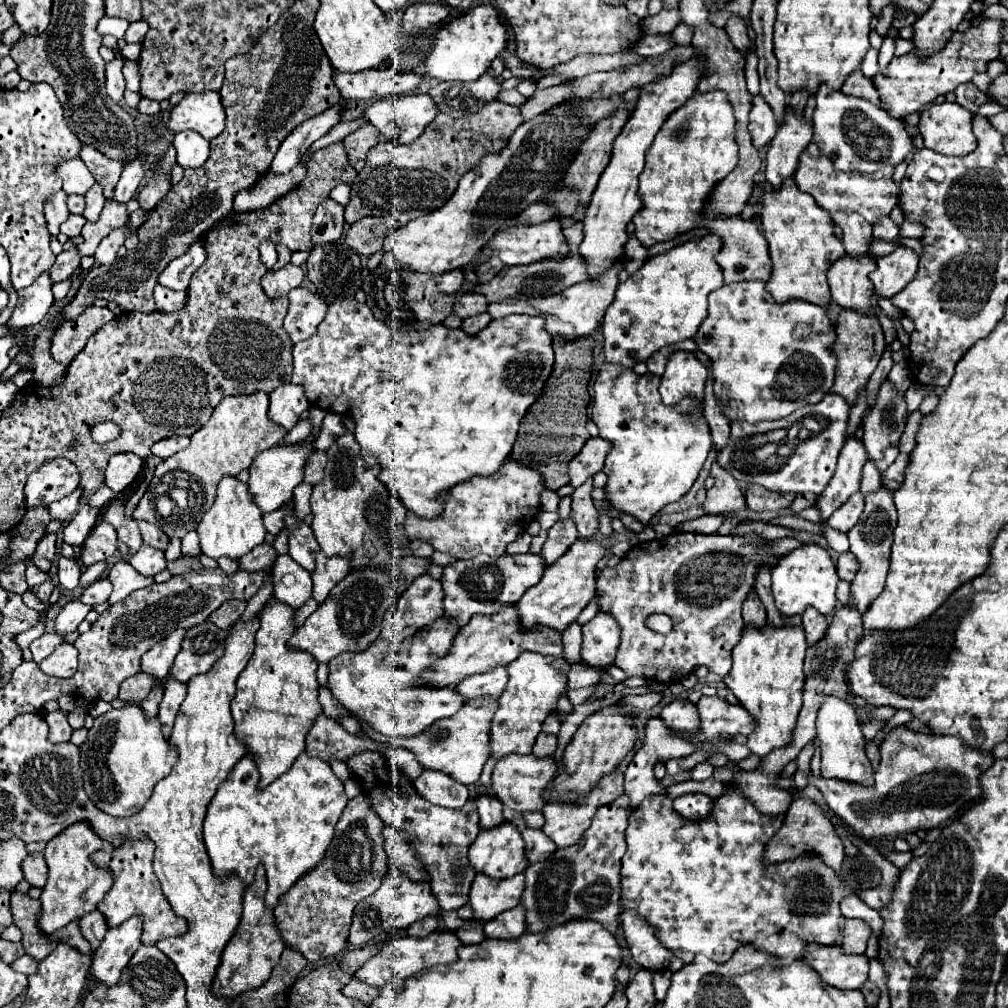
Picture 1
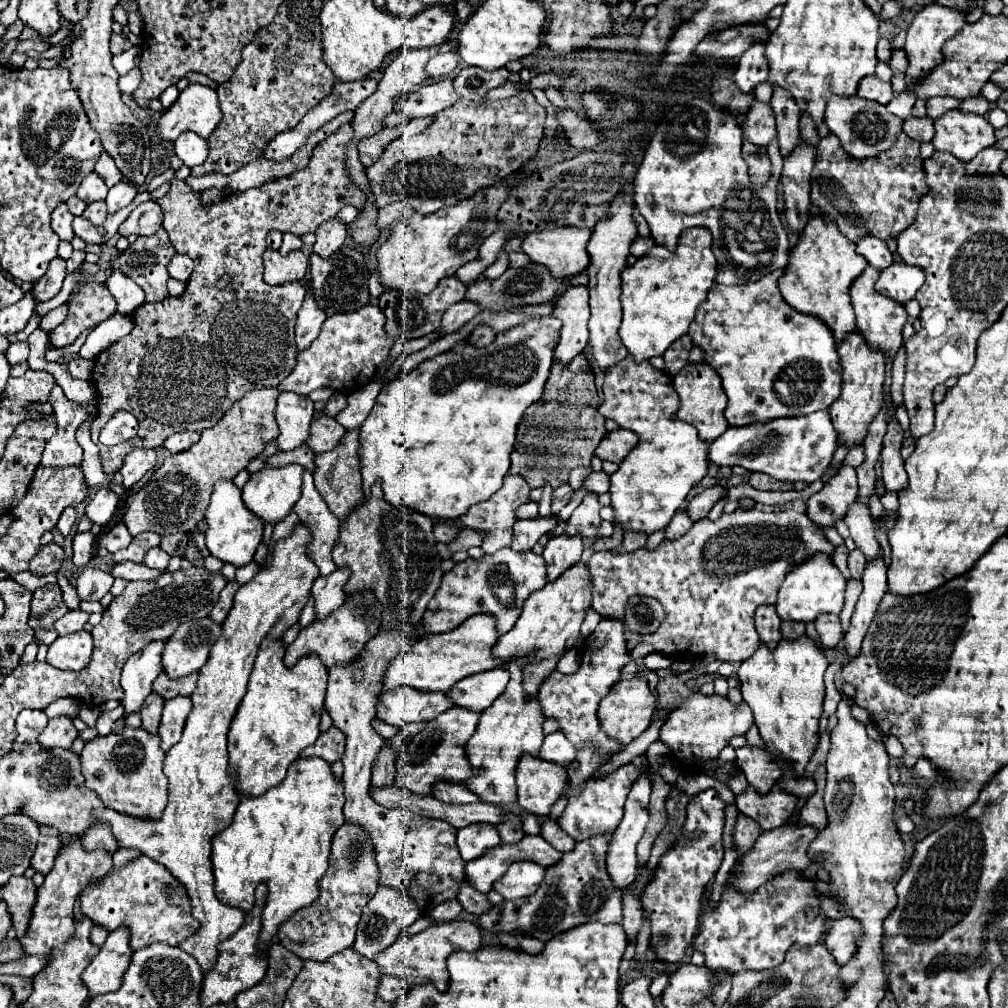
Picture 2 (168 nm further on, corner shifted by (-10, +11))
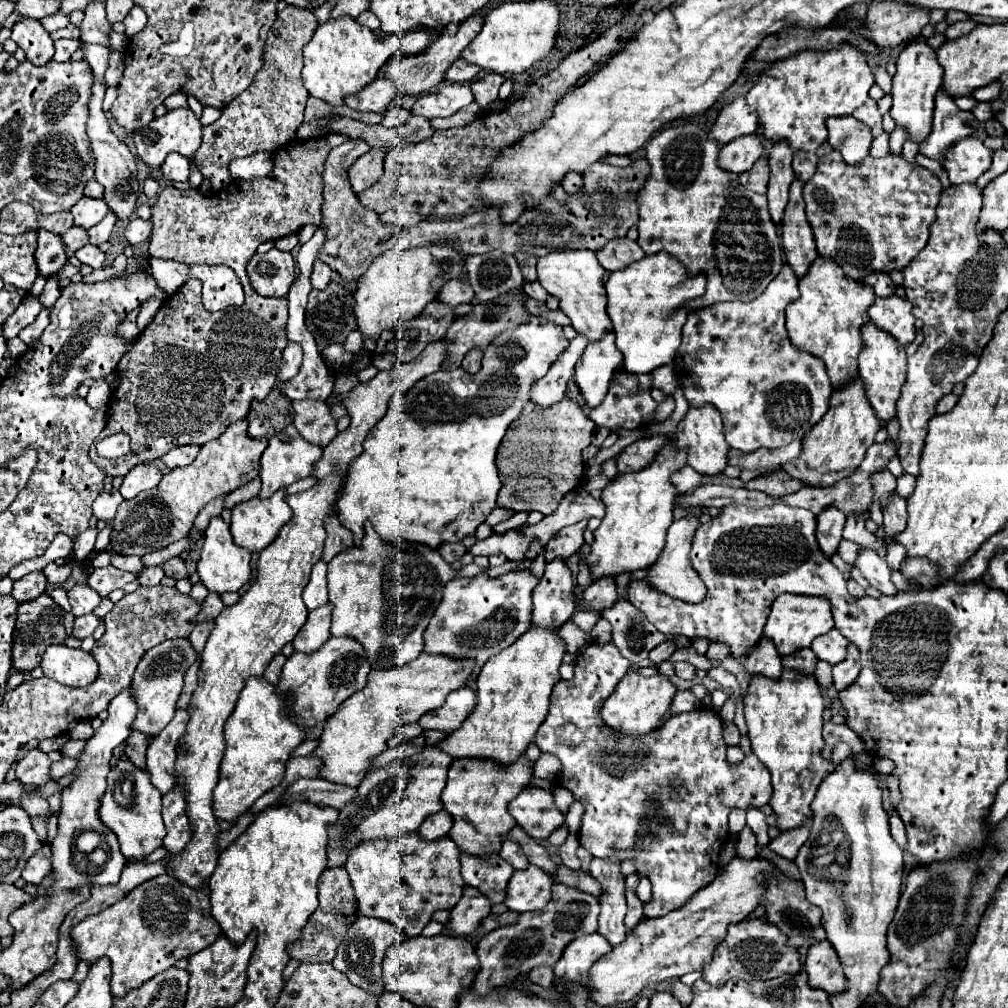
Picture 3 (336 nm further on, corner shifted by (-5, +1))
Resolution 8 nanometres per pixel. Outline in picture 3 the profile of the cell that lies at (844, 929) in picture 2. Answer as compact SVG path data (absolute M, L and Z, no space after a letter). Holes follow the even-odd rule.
M828 939L814 943L808 949L806 971L812 987L824 989L826 993L844 991L844 973L842 973L838 955L834 947L828 943Z

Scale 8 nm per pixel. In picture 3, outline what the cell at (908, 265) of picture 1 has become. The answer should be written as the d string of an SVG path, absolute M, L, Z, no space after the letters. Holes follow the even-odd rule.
M896 293L882 299L876 297L872 307L868 309L868 315L876 325L884 331L888 331L900 345L906 345L914 341L914 315L912 315L912 303L906 297L898 297Z

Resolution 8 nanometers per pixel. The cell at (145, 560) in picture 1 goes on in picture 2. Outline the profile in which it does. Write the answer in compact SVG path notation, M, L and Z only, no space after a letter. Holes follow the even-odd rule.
M153 547L147 551L145 555L145 565L151 567L151 569L159 569L159 571L165 571L167 565L169 565L169 555L161 549L161 547Z

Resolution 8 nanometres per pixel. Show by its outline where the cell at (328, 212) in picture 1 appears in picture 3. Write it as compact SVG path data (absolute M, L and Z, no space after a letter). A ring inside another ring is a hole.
M316 257L314 271L312 271L312 287L324 289L328 285L328 281L330 281L330 275L332 275L332 269L320 257Z

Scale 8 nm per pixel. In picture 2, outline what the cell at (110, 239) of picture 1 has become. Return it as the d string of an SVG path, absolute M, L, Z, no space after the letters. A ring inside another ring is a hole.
M155 201L141 203L131 211L131 215L121 223L119 235L127 237L131 233L135 235L153 235L159 231L163 221L163 211Z

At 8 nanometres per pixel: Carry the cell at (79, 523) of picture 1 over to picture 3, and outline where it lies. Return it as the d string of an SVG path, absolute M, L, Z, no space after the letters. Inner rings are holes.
M112 489L112 491L102 491L100 495L98 495L98 499L94 501L94 517L98 519L98 521L110 521L110 519L114 519L114 515L116 515L116 509L118 509L118 505L124 501L124 497L116 491L116 489Z

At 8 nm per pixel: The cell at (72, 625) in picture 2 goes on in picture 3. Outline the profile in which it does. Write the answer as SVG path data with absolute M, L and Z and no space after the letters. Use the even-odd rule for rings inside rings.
M92 613L82 615L82 617L76 617L74 619L74 627L72 627L72 635L78 637L78 639L84 639L84 637L88 637L88 635L94 633L94 629L98 627L100 621L102 619L96 617L96 615L92 615Z

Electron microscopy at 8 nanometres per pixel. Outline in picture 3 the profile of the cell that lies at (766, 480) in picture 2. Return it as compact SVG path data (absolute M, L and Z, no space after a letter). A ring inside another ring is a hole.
M768 475L768 479L752 479L744 485L746 489L758 489L770 497L784 497L788 493L794 493L802 489L802 481L792 479L790 475Z

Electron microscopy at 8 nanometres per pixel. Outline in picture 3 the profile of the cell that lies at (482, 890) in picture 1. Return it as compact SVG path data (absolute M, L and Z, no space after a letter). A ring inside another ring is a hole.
M530 865L524 871L514 871L506 887L504 905L516 913L544 909L552 895L550 887L552 877L546 875L546 871L542 871L536 865Z

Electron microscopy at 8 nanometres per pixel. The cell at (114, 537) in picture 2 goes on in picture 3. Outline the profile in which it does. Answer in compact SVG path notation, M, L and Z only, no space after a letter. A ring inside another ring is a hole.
M110 553L112 555L112 561L110 565L122 569L122 571L136 571L140 573L144 569L144 565L140 563L140 557L136 555L120 555L120 553Z

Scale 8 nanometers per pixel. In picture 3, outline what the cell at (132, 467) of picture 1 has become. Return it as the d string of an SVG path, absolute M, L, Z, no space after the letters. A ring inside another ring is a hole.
M142 463L142 465L136 465L128 471L128 475L124 477L122 481L122 487L120 487L120 493L124 499L132 499L136 497L138 493L142 491L148 491L152 487L156 487L160 483L162 475L160 471L152 465L152 463Z

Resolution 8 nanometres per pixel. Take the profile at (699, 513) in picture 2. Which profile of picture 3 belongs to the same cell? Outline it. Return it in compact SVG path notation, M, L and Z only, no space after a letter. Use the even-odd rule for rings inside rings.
M694 513L684 515L682 519L674 521L672 527L668 529L668 539L664 545L664 551L660 553L660 559L650 567L650 573L646 579L652 579L652 585L658 591L664 591L676 599L688 601L688 603L700 603L706 597L706 587L702 583L702 579L696 575L696 571L692 571L692 565L688 563L688 551L692 547L692 539L696 529L700 527L700 517Z

